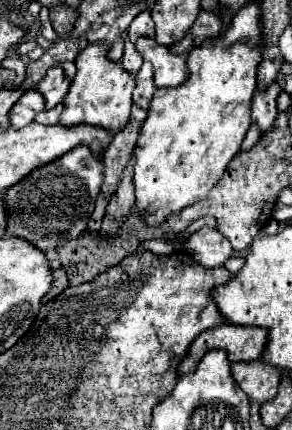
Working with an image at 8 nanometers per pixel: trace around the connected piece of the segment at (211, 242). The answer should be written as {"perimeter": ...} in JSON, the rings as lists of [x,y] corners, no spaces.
{"perimeter":[[[200,228],[186,240],[186,248],[206,268],[222,266],[232,256],[232,244],[216,228]]]}

